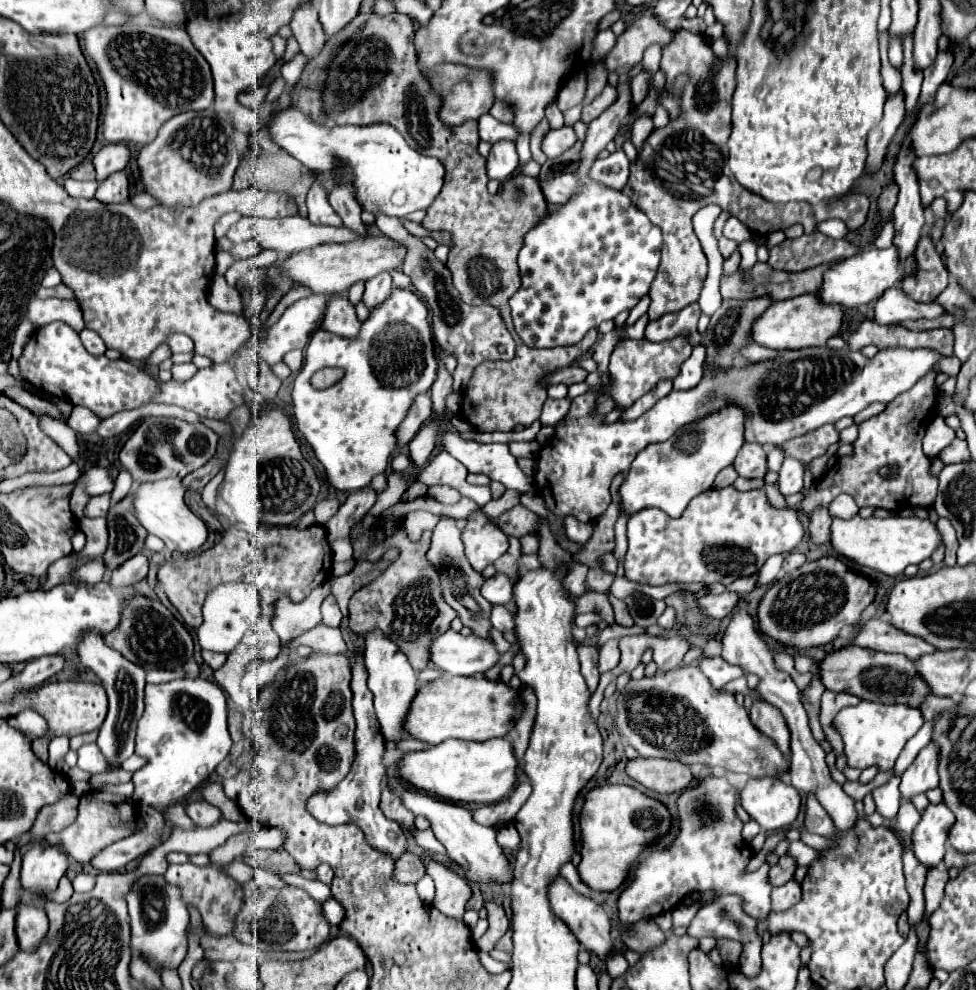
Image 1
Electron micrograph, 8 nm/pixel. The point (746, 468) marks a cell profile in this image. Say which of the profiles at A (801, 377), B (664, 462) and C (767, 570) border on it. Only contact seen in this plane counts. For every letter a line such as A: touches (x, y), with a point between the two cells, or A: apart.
A: touches (757, 442)
B: touches (738, 453)
C: apart

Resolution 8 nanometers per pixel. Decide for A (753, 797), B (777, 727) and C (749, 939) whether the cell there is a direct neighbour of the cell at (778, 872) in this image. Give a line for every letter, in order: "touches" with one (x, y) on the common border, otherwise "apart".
A: apart
B: apart
C: apart

